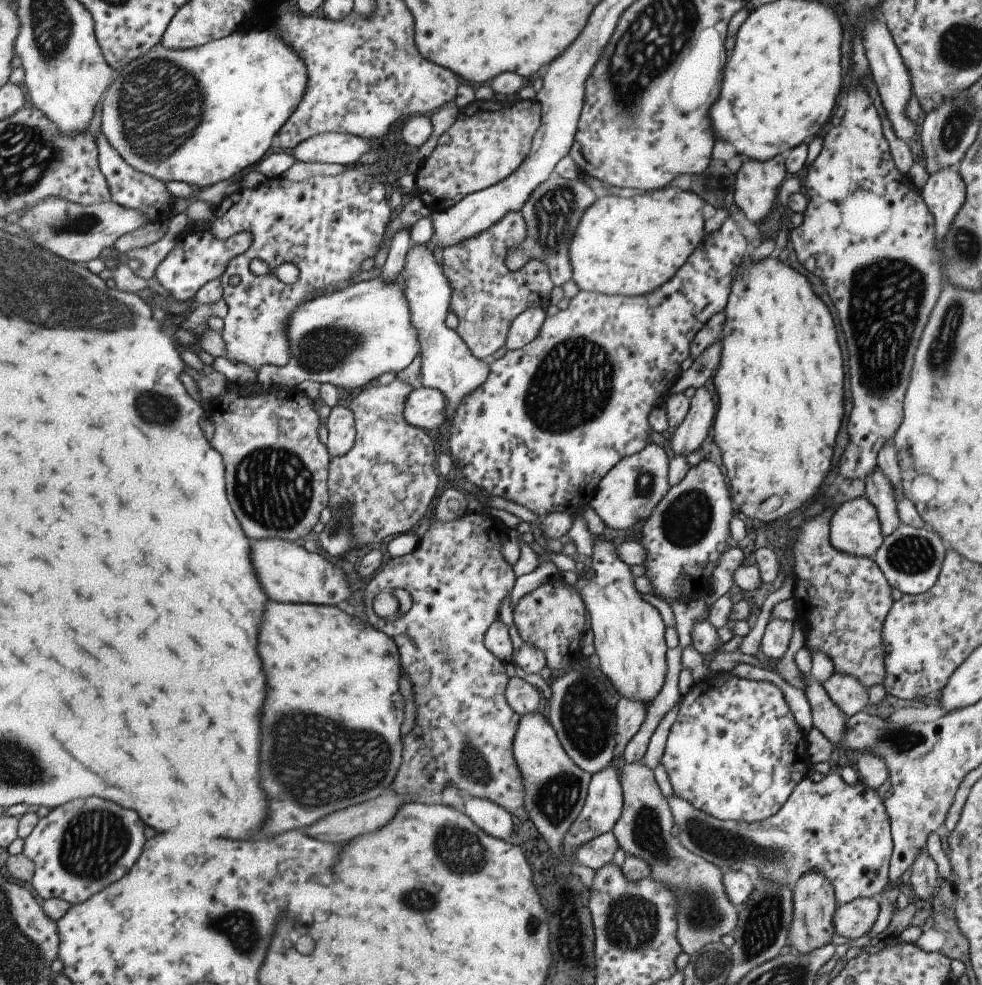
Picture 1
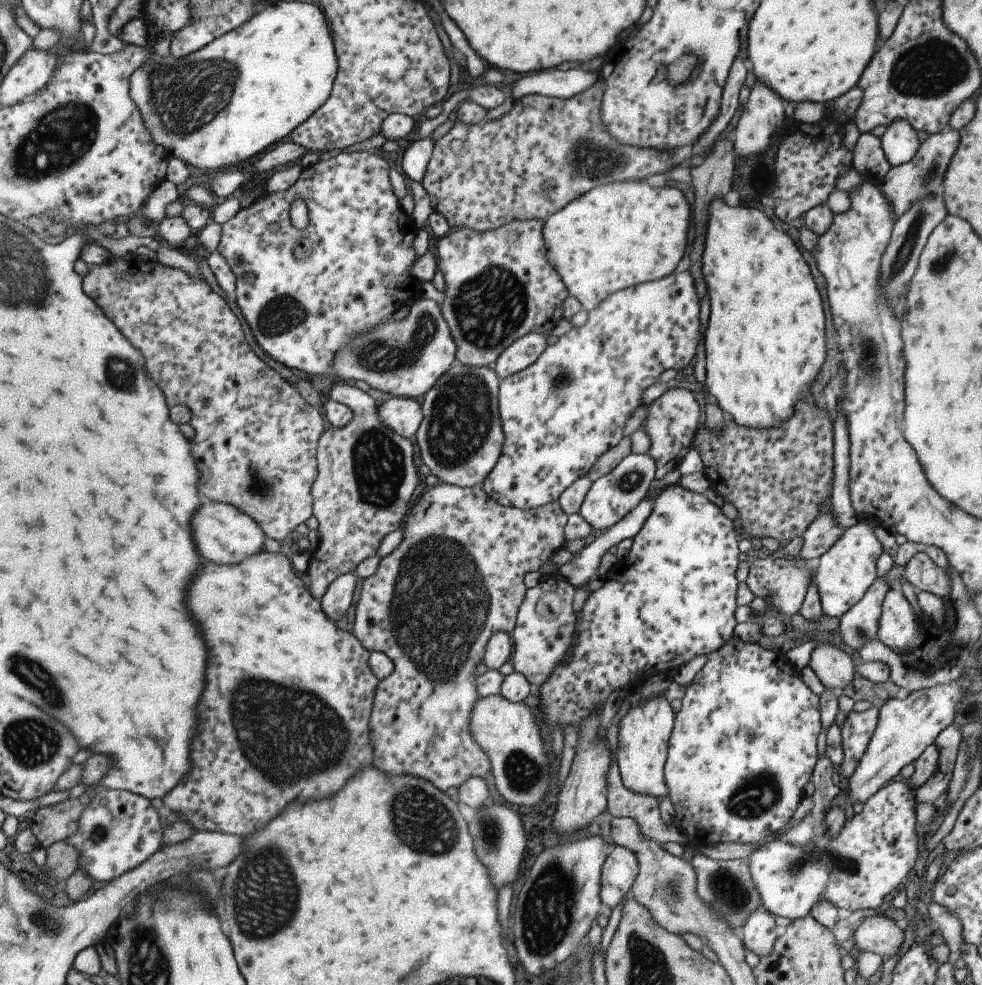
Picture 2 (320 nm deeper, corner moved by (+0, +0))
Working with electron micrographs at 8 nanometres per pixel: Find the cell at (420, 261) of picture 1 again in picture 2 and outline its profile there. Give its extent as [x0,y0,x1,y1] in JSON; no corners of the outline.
[417,359,503,488]

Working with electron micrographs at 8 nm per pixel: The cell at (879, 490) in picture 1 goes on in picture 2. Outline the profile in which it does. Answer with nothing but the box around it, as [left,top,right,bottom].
[839,576,892,651]

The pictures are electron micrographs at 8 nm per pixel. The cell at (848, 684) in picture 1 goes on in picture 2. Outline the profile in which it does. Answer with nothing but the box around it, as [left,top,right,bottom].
[808,642,855,693]

